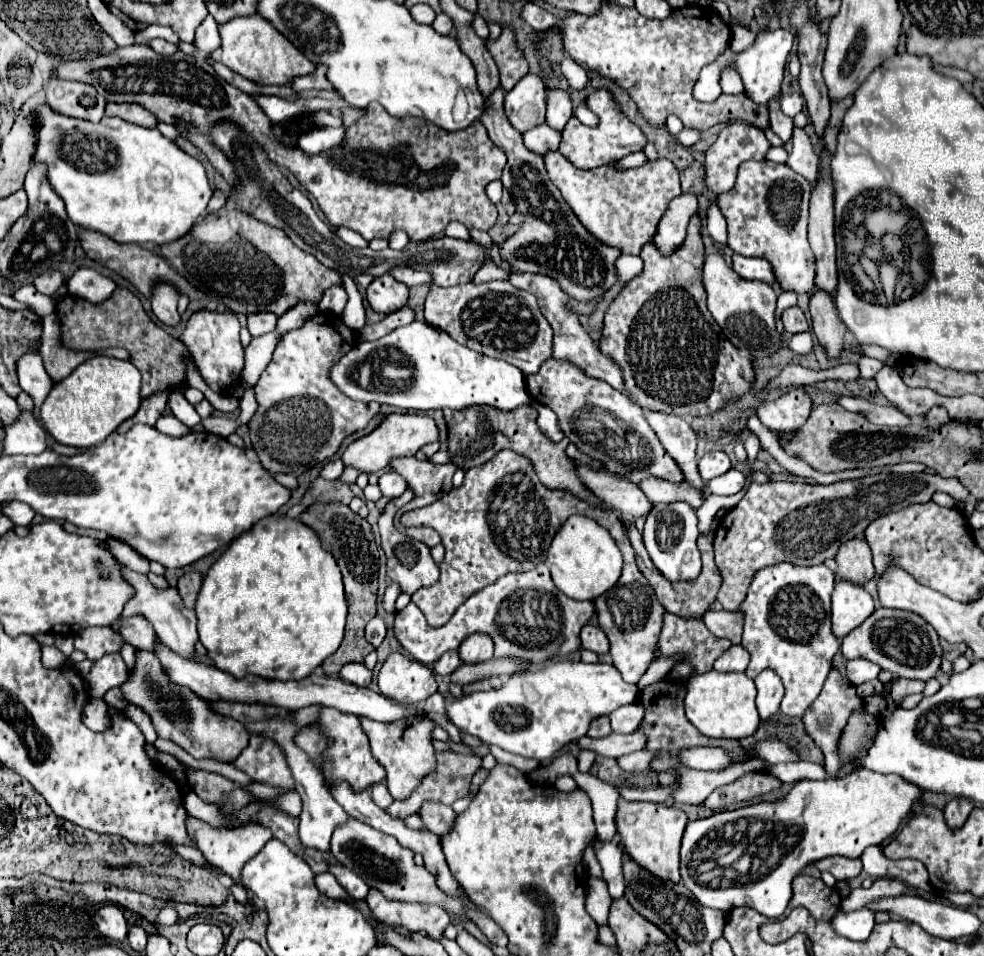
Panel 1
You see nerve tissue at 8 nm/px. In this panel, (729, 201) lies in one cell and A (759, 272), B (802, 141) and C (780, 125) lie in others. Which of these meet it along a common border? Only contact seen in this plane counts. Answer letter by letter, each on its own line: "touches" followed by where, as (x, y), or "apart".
A: touches (765, 259)
B: touches (801, 174)
C: apart

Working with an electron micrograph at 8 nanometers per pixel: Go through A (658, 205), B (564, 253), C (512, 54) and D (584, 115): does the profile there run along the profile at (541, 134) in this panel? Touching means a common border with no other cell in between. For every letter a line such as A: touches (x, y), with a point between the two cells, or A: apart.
A: touches (551, 151)
B: touches (529, 148)
C: apart
D: apart

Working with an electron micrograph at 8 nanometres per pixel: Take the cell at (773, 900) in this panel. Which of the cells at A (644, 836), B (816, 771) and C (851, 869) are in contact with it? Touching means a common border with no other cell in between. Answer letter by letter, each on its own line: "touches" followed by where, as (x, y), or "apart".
A: touches (683, 830)
B: touches (811, 779)
C: touches (836, 855)

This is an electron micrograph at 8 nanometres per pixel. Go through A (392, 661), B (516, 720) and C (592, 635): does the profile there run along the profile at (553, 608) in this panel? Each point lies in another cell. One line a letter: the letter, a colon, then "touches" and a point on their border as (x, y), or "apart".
A: touches (416, 659)
B: touches (548, 661)
C: touches (579, 635)

